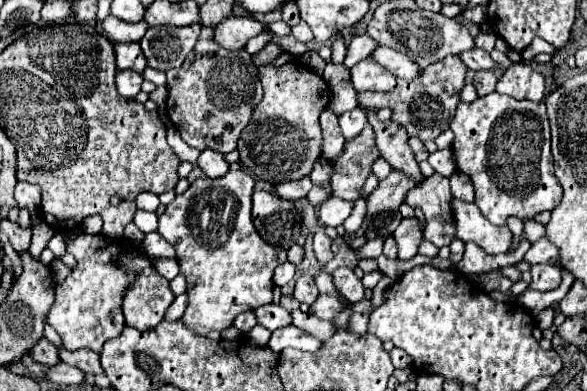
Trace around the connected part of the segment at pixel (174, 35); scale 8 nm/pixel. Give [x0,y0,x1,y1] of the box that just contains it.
[139,25,201,71]

